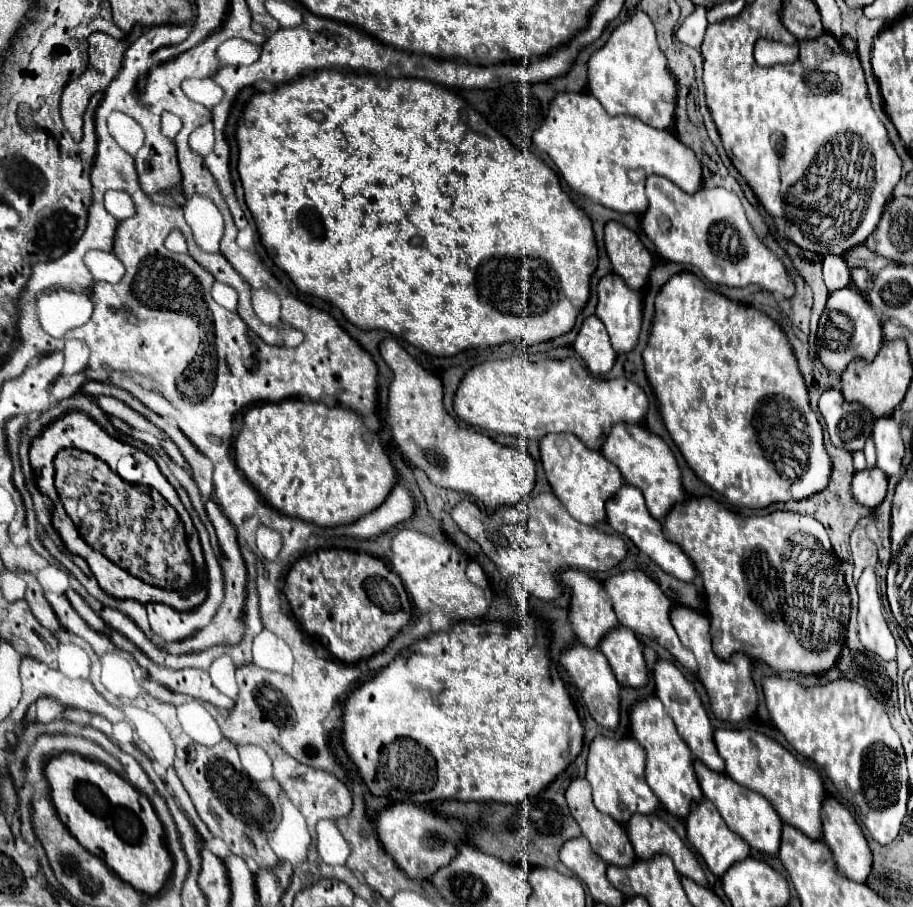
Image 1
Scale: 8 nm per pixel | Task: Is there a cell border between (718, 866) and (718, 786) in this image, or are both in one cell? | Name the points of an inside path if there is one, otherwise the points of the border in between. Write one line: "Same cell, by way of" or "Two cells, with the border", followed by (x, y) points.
Two cells, with the border (703, 798), (708, 799), (708, 801), (711, 801), (716, 806), (728, 829), (731, 829), (736, 835), (740, 835), (750, 845), (753, 852)

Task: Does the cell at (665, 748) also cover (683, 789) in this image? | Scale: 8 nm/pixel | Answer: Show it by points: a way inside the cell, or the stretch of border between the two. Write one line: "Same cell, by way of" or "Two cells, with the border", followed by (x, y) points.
Same cell, by way of (667, 758), (680, 784)

